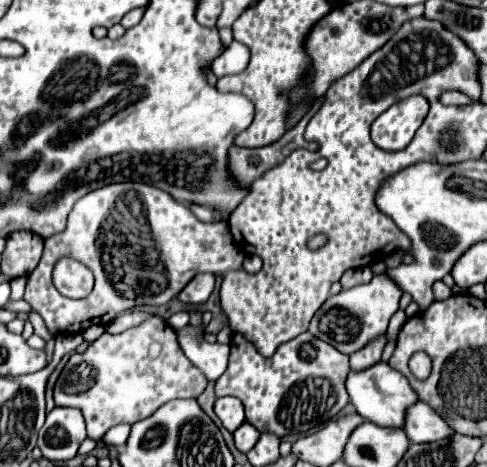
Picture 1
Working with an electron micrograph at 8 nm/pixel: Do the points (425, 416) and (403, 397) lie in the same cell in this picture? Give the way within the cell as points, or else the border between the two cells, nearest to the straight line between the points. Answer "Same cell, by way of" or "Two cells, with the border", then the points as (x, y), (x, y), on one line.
Two cells, with the border (403, 429), (406, 425), (406, 418), (409, 413), (409, 409), (411, 407), (414, 407), (414, 404), (417, 404), (420, 401)

